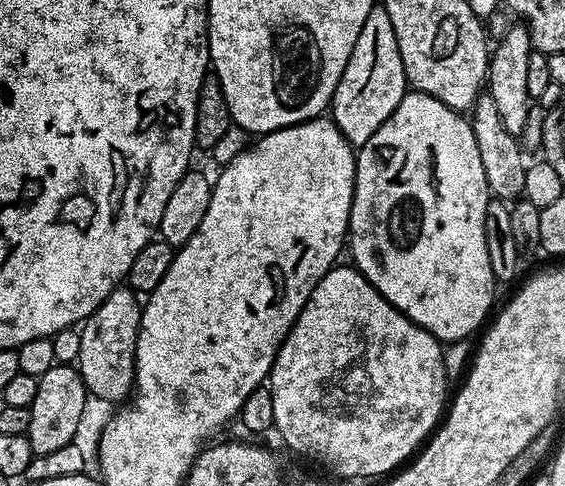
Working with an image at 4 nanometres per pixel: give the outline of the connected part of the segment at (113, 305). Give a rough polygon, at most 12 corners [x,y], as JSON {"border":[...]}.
{"border":[[116,288],[81,323],[76,365],[102,402],[131,397],[139,295]]}

